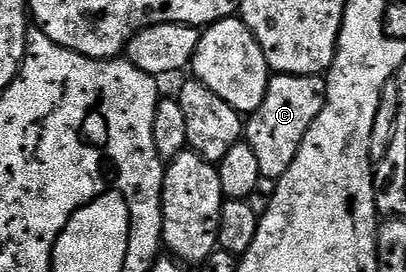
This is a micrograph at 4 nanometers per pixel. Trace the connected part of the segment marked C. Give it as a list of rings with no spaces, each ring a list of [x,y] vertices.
[[[277,75],[268,81],[262,105],[246,119],[246,141],[258,156],[261,175],[280,179],[295,161],[306,133],[314,125],[318,113],[328,103],[328,81],[324,75]]]

